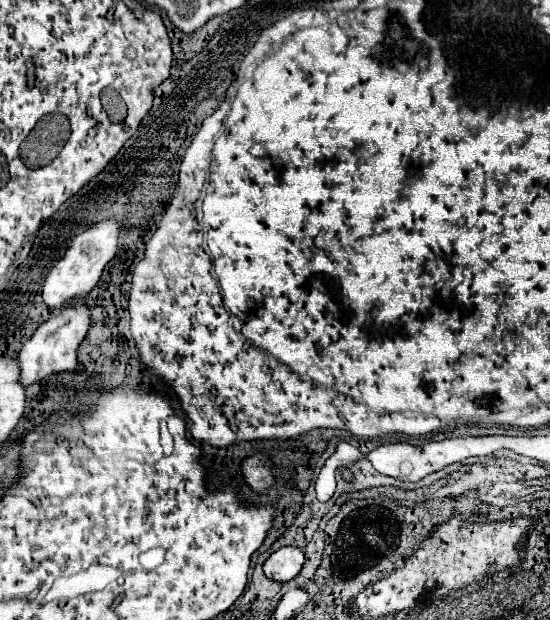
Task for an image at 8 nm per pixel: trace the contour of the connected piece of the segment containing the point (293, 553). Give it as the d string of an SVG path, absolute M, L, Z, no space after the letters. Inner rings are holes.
M284 546L268 556L264 562L264 574L276 582L292 580L304 564L304 554L296 546Z

